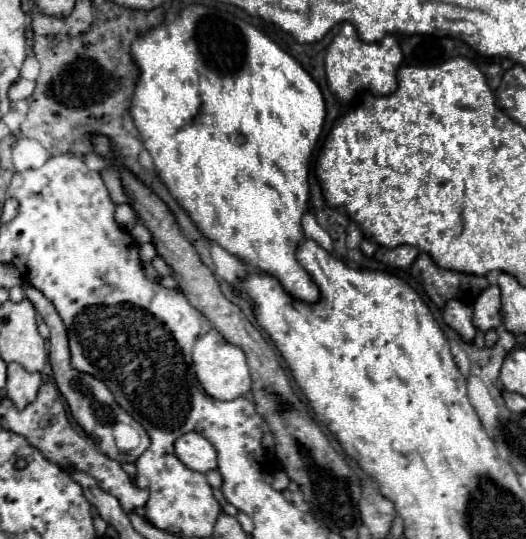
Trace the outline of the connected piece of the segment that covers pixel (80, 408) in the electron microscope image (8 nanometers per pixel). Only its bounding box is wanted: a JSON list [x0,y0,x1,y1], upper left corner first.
[24,284,150,462]

